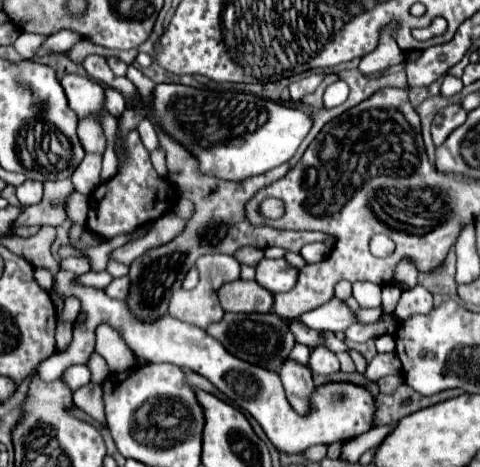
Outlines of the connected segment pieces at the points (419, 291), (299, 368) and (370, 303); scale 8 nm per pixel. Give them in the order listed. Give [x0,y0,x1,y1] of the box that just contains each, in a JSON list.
[[394,285,432,321],[278,359,314,415],[352,283,382,307]]

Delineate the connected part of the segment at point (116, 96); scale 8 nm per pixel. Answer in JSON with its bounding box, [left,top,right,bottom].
[105,87,125,117]

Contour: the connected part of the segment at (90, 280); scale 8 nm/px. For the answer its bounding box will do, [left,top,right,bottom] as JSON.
[76,271,112,289]

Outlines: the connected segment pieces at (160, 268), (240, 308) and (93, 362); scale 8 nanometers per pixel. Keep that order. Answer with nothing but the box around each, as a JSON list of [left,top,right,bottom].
[[126,131,328,321],[216,279,274,313],[86,351,110,383]]

